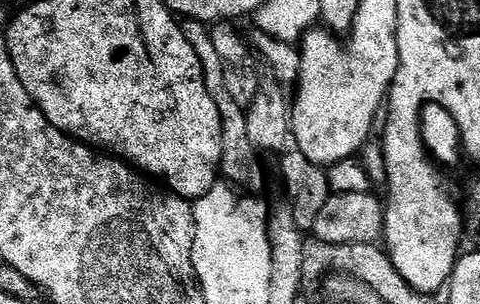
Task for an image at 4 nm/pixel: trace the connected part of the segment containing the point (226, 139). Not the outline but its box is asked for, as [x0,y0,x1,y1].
[182,20,264,194]

